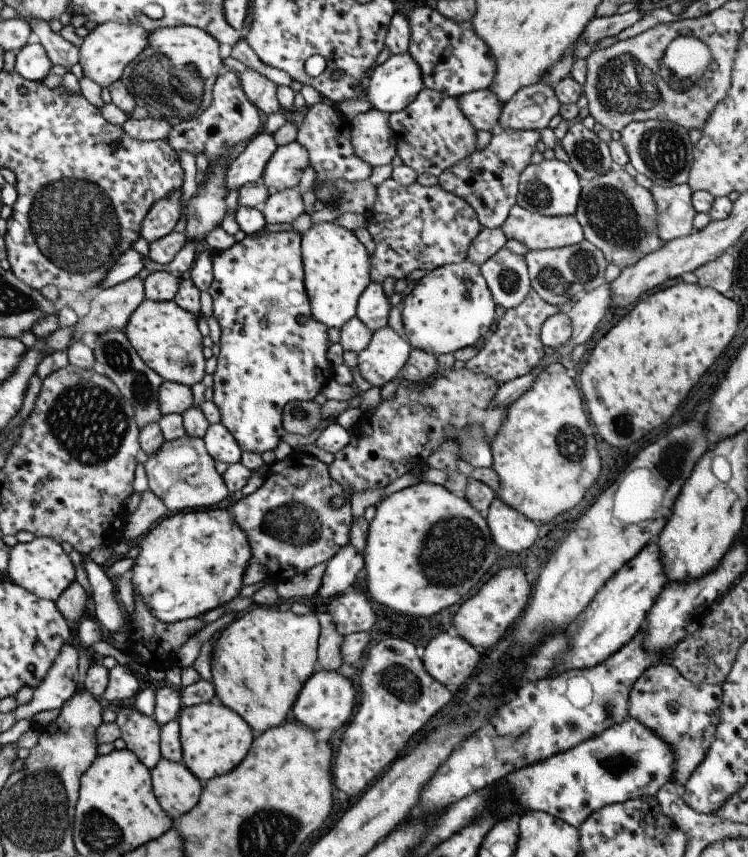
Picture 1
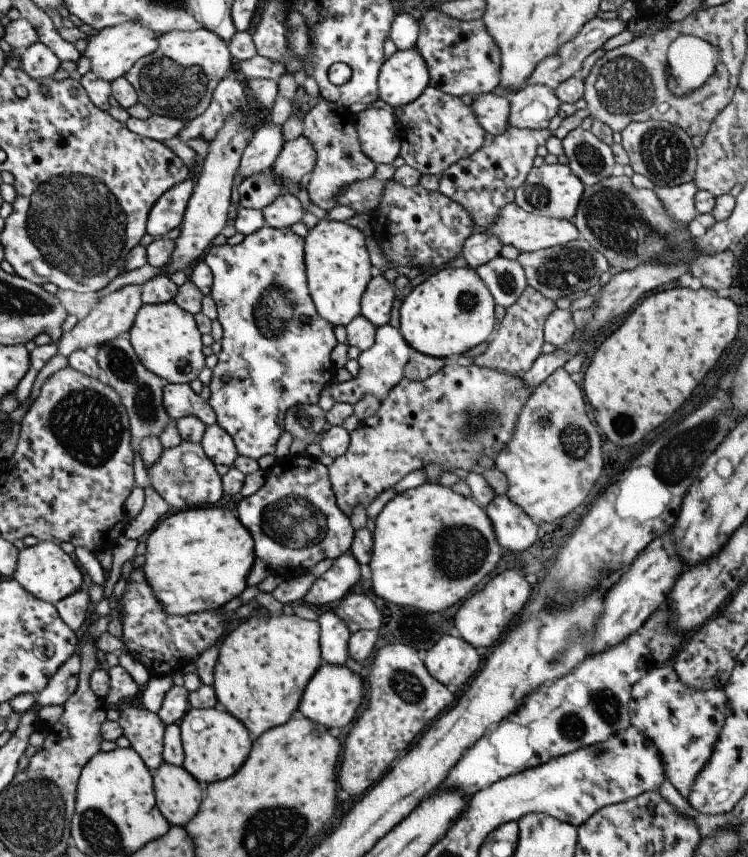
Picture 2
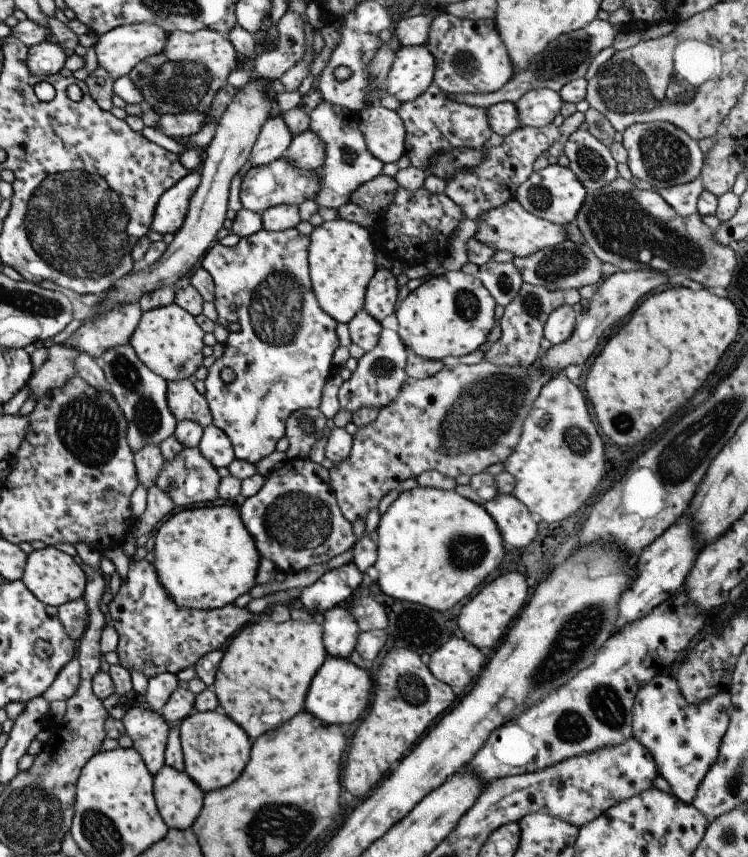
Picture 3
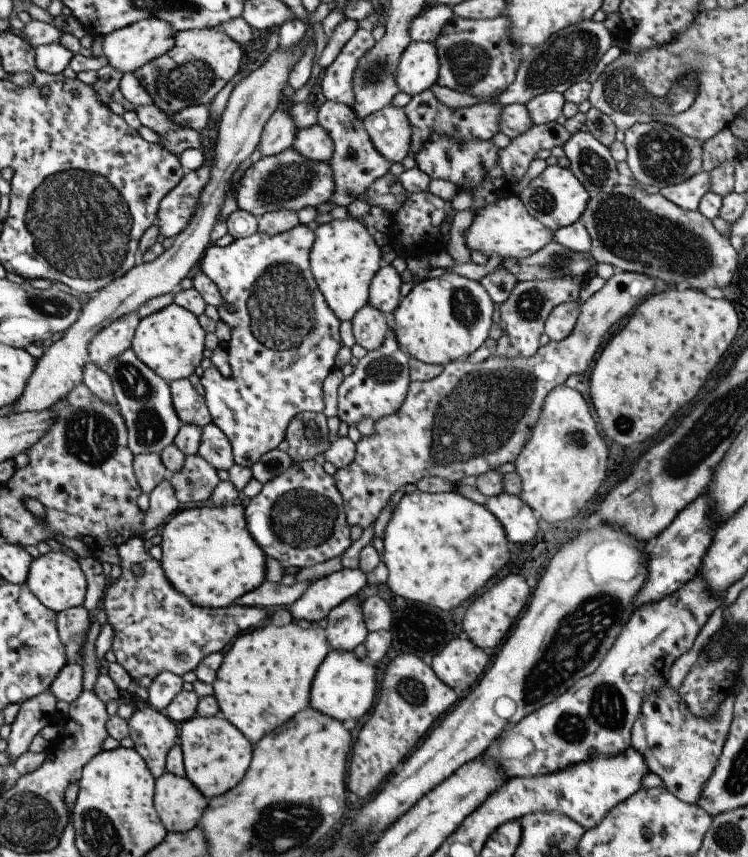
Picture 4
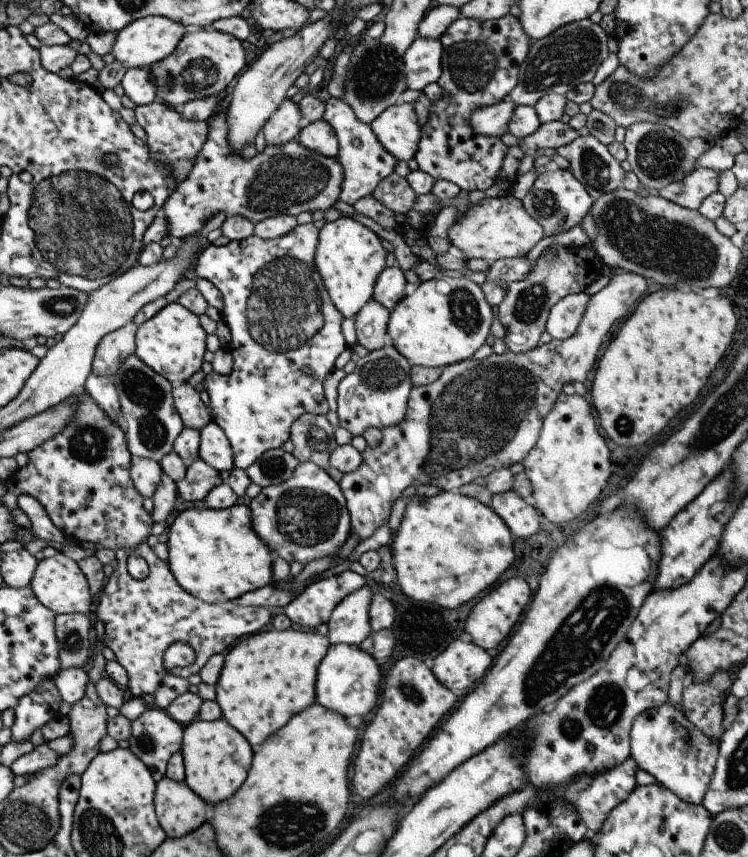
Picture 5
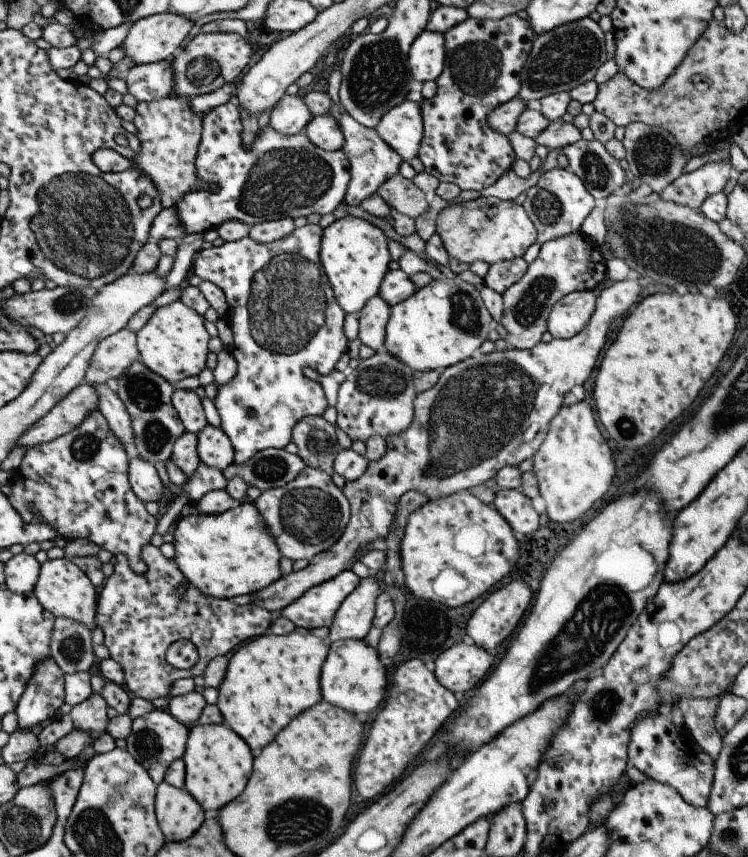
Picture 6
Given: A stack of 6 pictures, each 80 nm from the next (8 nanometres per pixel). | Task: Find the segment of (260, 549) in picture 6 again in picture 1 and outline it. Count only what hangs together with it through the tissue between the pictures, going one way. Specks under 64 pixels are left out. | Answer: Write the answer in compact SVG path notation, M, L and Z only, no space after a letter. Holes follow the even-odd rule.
M209 508L209 510L192 509L179 511L178 513L173 514L170 513L166 517L163 517L159 522L157 522L155 527L152 530L149 530L147 534L145 534L145 538L141 540L138 548L139 554L137 554L137 556L134 558L133 567L130 569L133 596L137 595L138 597L141 597L143 599L144 605L147 605L147 608L151 611L151 614L165 624L198 617L199 615L204 615L206 612L209 612L209 610L220 607L229 602L232 598L235 598L235 596L239 594L241 587L243 587L243 573L249 564L250 558L252 557L252 552L250 551L247 537L243 534L243 531L233 520L232 514L228 509L219 508Z

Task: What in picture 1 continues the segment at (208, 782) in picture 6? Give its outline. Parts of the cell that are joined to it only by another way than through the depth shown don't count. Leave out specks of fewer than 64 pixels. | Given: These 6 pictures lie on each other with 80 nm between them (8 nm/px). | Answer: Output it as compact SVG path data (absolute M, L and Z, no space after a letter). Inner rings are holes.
M218 701L182 707L176 720L182 750L181 763L202 784L213 777L232 771L243 760L253 740L249 725L236 712Z

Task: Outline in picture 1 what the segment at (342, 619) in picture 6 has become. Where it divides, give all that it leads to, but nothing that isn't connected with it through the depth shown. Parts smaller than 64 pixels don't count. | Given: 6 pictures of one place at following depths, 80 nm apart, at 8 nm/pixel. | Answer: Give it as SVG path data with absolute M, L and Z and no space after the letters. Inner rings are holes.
M318 612L315 615L320 628L316 646L317 668L335 671L342 664L340 646L343 636L336 631L329 613Z

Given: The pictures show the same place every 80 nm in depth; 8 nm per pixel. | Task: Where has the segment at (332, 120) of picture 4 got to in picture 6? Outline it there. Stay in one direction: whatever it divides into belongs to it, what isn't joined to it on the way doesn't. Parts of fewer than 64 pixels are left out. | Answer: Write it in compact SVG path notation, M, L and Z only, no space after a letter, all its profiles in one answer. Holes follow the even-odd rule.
M331 104L327 115L331 115L337 121L344 136L341 150L348 160L350 179L346 186L343 202L345 205L358 206L361 200L376 192L382 182L398 173L399 163L403 160L395 150L379 138L375 129L365 128L355 122L341 105Z

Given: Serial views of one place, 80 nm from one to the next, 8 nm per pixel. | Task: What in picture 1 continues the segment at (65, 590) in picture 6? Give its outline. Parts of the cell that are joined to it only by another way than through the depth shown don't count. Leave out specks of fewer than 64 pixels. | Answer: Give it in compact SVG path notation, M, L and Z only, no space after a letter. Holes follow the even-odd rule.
M34 537L28 543L17 543L9 549L5 578L30 591L36 597L56 603L57 598L75 581L75 570L67 554L55 539Z

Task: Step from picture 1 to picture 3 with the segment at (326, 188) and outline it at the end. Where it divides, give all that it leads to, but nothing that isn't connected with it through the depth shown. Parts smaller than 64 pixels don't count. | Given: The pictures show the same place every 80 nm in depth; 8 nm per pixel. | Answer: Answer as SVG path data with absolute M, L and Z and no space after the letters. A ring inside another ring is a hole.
M378 175L376 178L357 186L351 194L349 194L349 202L365 209L371 213L381 210L385 211L387 206L393 200L393 194L397 190L393 177Z

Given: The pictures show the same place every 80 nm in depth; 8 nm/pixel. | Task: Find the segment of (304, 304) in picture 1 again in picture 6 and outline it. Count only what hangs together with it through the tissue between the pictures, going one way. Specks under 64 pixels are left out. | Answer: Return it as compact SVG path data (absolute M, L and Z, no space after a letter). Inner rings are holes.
M304 225L300 228L294 228L291 234L282 239L270 242L269 244L256 243L249 237L242 238L238 241L223 243L220 247L205 246L197 251L192 262L192 270L201 281L209 281L220 288L225 295L228 304L227 322L231 329L232 342L229 345L229 353L235 359L236 373L235 376L223 386L216 386L216 395L213 400L216 411L220 418L220 429L230 440L232 449L234 450L235 464L243 464L252 454L262 451L266 448L282 449L292 439L292 426L299 422L300 418L307 415L317 415L325 410L327 402L323 396L321 385L316 381L312 381L303 375L303 368L311 368L319 374L325 375L329 373L337 362L341 353L345 352L347 339L345 338L342 326L344 323L344 310L337 304L334 294L332 293L328 278L324 273L319 258L319 249L321 242L322 228L319 225Z

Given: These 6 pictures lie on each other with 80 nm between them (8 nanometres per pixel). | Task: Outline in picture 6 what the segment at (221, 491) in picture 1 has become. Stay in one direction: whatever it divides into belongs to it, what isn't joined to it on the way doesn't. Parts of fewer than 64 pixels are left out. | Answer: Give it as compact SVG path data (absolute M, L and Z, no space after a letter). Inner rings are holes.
M200 462L191 478L180 486L180 490L188 496L189 500L197 502L209 491L224 490L226 484L222 471Z

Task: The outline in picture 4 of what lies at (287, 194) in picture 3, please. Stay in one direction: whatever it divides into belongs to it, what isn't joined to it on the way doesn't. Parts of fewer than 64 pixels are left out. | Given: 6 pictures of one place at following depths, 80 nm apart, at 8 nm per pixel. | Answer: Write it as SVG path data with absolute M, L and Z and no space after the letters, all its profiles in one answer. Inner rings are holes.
M289 147L287 150L275 154L275 156L260 157L257 162L251 164L243 172L243 176L239 178L237 184L235 184L234 198L238 210L243 210L247 214L259 218L265 212L274 212L279 210L279 208L293 210L293 212L298 212L306 206L311 206L311 208L315 209L319 204L327 203L327 200L331 198L331 192L333 192L333 182L331 182L331 168L329 168L329 164L307 160L307 158L303 158L301 154Z

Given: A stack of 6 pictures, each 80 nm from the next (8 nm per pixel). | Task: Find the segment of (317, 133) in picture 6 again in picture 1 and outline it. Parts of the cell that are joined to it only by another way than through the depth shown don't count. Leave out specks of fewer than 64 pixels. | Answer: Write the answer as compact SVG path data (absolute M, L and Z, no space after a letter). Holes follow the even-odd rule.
M296 140L275 149L261 176L269 191L296 188L301 172L309 165L307 151Z

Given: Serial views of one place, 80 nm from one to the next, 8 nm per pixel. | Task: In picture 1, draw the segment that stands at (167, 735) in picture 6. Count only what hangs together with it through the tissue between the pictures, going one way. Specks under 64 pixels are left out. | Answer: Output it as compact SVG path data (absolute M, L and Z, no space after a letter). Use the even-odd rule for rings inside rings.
M125 708L116 713L114 723L120 730L120 738L125 742L126 749L151 770L162 757L158 722L136 708Z

